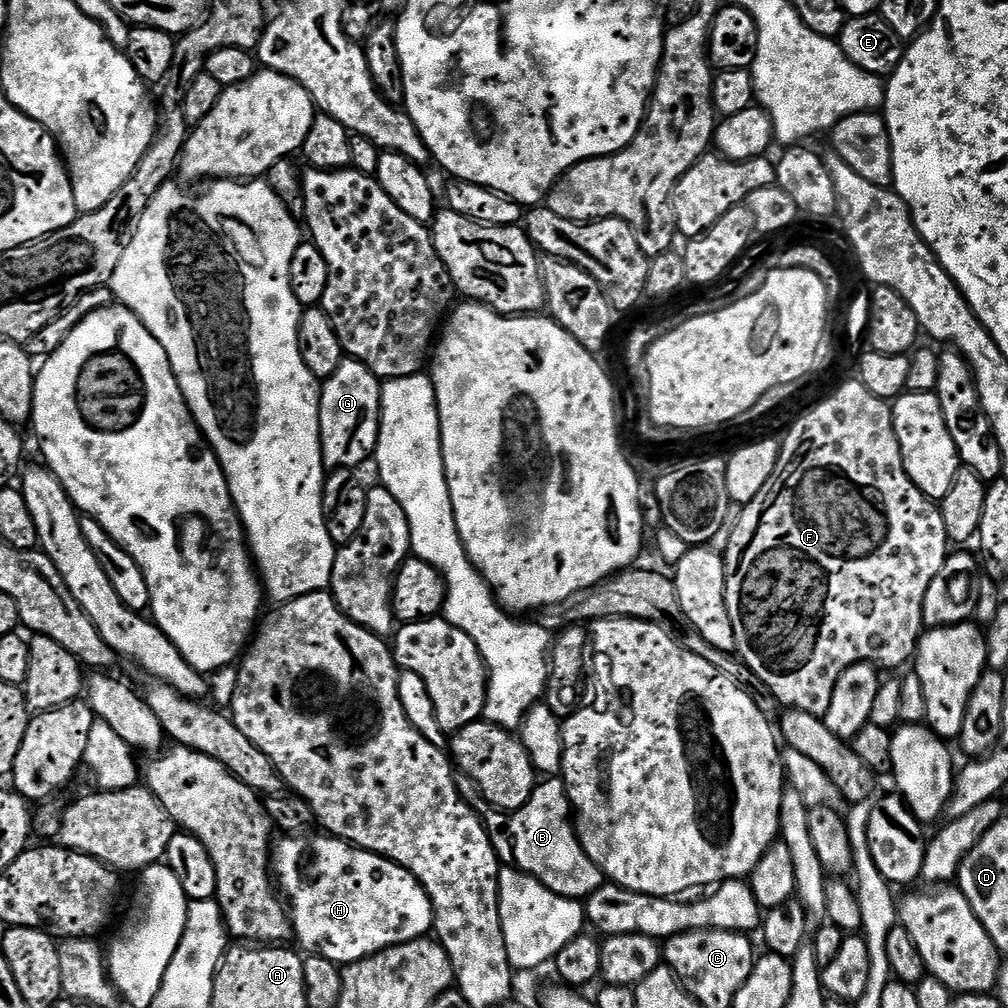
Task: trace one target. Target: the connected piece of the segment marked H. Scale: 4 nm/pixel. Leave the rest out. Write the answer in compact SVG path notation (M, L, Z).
M288 834L283 837L285 840L277 839L270 860L279 891L286 897L290 909L295 943L305 953L347 966L378 954L383 948L394 948L397 944L427 937L433 931L430 898L405 868L331 834L304 835L308 834Z

